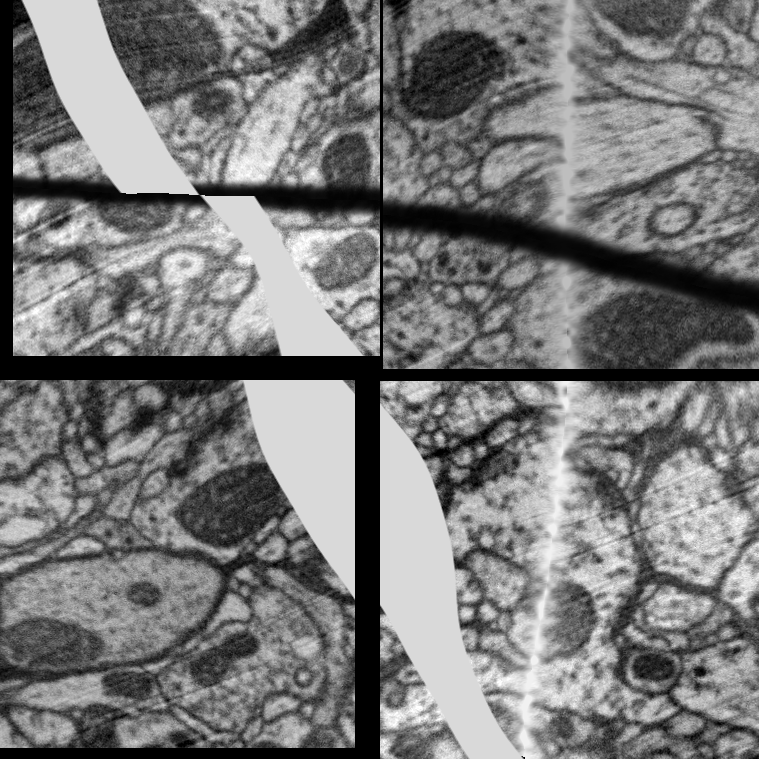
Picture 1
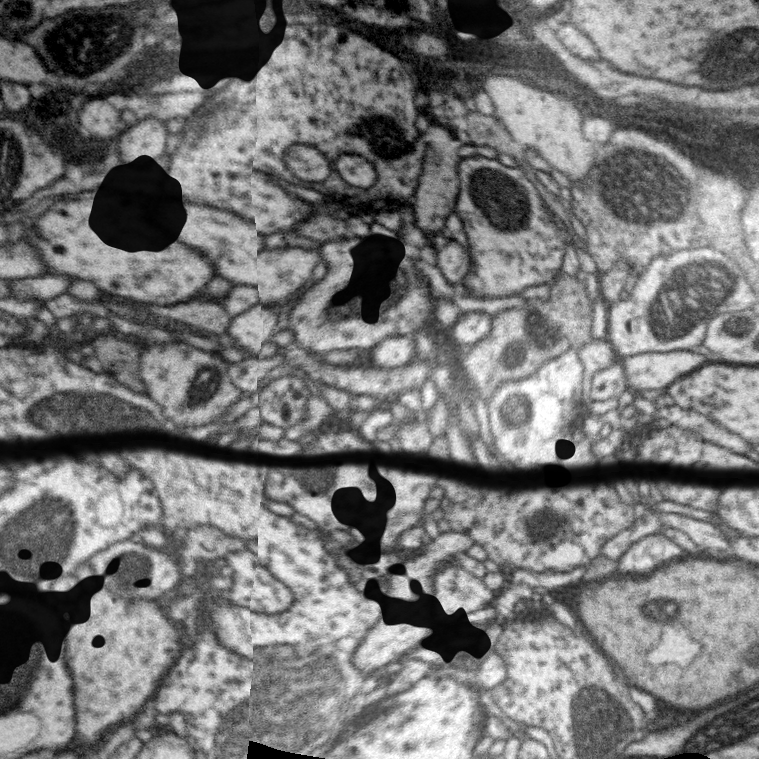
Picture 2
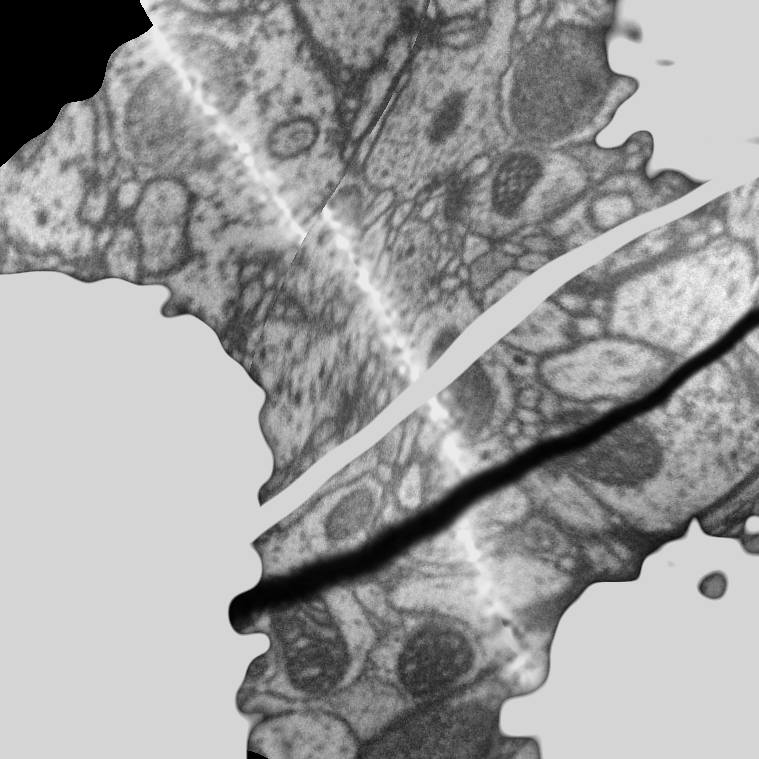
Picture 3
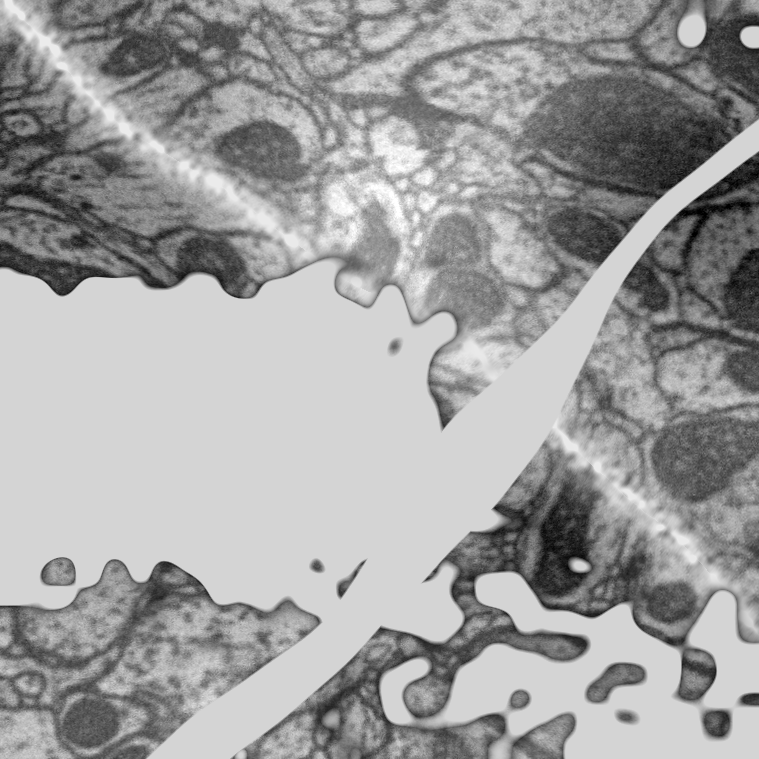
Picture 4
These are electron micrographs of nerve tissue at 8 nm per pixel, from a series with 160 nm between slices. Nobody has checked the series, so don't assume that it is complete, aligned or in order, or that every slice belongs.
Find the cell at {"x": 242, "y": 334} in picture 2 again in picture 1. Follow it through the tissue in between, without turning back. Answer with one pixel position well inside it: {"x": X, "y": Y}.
{"x": 538, "y": 196}

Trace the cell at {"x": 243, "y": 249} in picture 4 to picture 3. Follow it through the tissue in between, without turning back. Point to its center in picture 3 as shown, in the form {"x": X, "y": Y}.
{"x": 608, "y": 369}

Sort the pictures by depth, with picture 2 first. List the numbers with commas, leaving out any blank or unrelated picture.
2, 3, 1, 4

